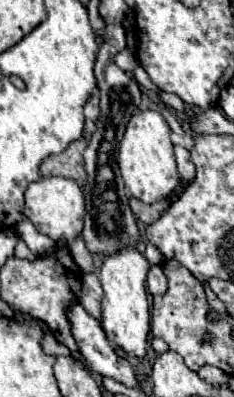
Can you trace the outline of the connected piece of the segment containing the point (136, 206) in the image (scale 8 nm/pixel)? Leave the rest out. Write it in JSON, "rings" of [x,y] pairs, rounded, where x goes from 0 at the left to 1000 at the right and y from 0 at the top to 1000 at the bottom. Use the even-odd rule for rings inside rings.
{"rings":[[[556,499],[547,509],[556,509],[564,534],[581,539],[581,549],[590,549],[607,564],[624,564],[624,569],[650,564],[650,559],[667,559],[667,554],[692,544],[692,534],[726,519],[718,504],[684,504],[679,509],[658,509],[658,514],[615,514],[615,509],[581,504],[581,499]]]}

